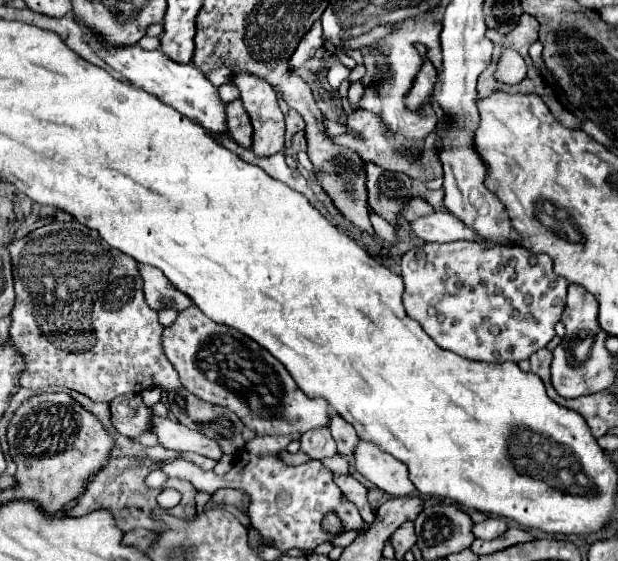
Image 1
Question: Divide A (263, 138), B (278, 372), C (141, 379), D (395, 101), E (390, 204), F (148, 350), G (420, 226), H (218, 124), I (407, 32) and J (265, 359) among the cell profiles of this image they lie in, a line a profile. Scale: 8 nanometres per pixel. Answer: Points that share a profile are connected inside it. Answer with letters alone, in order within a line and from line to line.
A
B J
C F
D I
E
G
H

